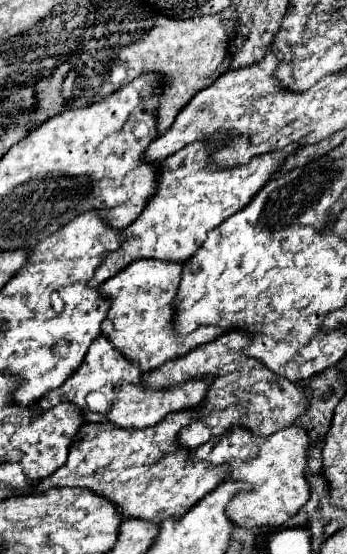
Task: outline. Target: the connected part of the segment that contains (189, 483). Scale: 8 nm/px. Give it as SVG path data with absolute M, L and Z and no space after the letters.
M197 407L181 409L169 413L163 421L159 421L153 427L145 429L125 429L111 423L87 423L77 433L77 439L73 441L69 449L69 459L63 467L59 467L53 475L45 477L37 491L45 491L51 487L87 487L95 491L97 495L107 497L115 505L119 505L121 515L127 517L139 517L149 519L155 523L165 521L167 517L179 517L185 511L189 511L197 501L201 501L207 493L211 493L217 485L221 485L229 477L229 465L213 465L209 461L193 461L191 449L179 445L179 431L191 421L197 421L197 417L203 417L203 413Z

